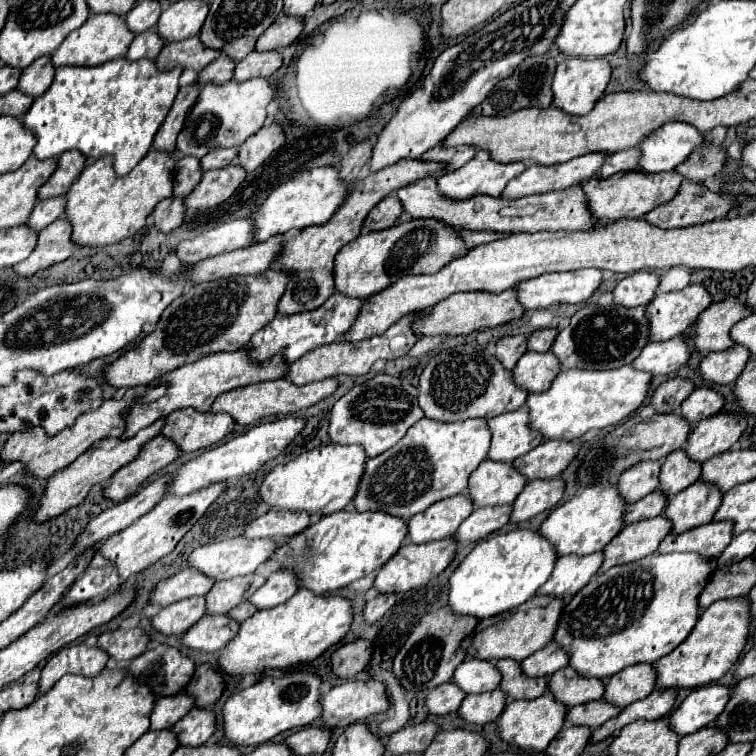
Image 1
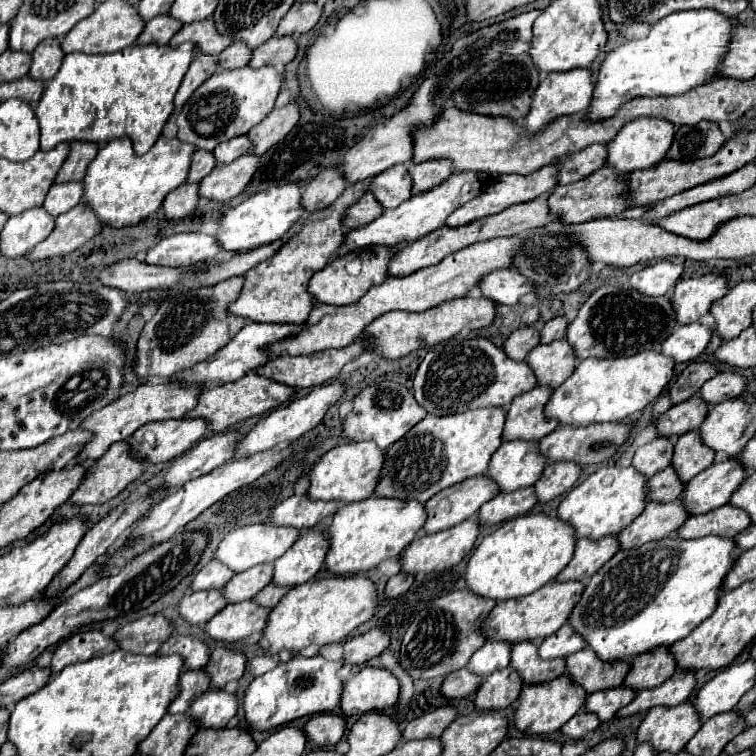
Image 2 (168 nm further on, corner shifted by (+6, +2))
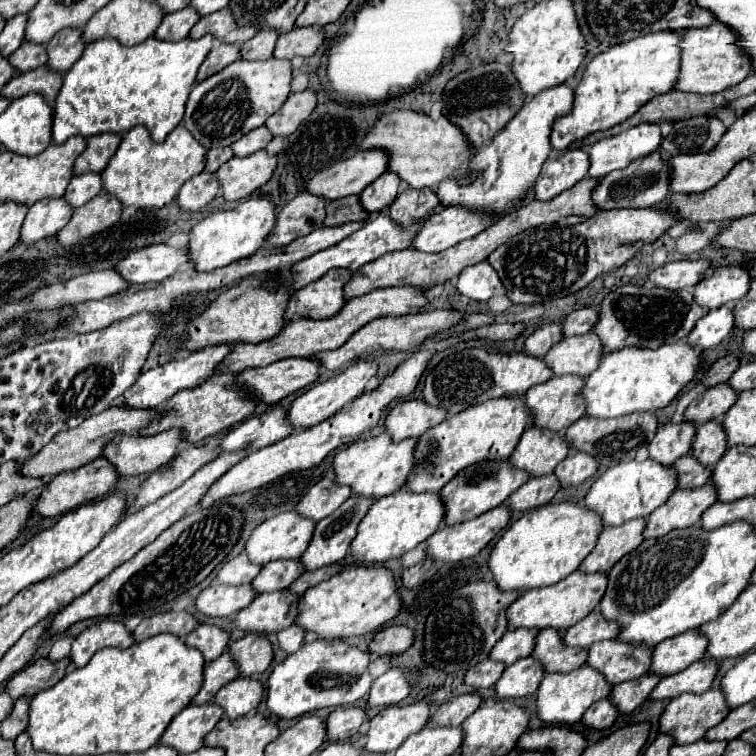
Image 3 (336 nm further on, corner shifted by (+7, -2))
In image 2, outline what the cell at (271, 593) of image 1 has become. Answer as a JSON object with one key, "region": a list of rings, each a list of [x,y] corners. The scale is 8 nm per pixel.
{"region":[[[313,528],[307,536],[297,540],[281,558],[273,562],[275,586],[297,586],[311,580],[323,566],[327,542],[325,536]]]}

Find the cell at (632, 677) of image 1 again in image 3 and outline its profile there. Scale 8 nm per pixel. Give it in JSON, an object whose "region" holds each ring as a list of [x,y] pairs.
{"region":[[[698,628],[688,630],[686,634],[678,634],[676,638],[668,638],[668,642],[660,642],[660,646],[654,648],[650,672],[658,676],[676,674],[688,668],[692,662],[702,660],[706,648],[708,638]]]}

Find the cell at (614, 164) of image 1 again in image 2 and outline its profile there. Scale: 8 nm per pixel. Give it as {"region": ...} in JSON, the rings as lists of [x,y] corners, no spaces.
{"region":[[[593,144],[577,154],[555,160],[555,164],[559,166],[559,184],[579,182],[607,164],[607,146]]]}

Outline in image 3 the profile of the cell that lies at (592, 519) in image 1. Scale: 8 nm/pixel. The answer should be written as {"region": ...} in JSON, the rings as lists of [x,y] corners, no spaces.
{"region":[[[644,460],[644,462],[620,462],[612,468],[608,468],[590,488],[590,492],[584,498],[586,508],[598,510],[606,526],[620,526],[632,518],[646,518],[652,514],[658,506],[662,506],[670,494],[678,486],[678,472],[672,466],[664,466],[656,460]]]}

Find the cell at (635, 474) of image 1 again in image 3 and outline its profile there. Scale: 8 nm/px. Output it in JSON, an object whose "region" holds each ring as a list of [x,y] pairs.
{"region":[[[668,422],[658,428],[654,440],[648,444],[650,458],[666,466],[674,464],[678,458],[692,450],[692,440],[696,434],[694,422]]]}

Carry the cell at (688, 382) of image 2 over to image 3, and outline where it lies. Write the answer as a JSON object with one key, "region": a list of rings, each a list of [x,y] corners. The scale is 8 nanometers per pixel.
{"region":[[[724,356],[720,358],[704,376],[702,384],[704,386],[716,386],[716,384],[722,384],[722,382],[728,382],[730,376],[736,372],[736,368],[740,366],[740,360],[736,356]]]}

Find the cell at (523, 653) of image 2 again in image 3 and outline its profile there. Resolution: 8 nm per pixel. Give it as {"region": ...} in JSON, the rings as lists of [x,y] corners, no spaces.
{"region":[[[542,630],[536,638],[534,654],[544,664],[546,672],[572,672],[586,664],[586,648],[570,648],[564,644],[564,630]]]}

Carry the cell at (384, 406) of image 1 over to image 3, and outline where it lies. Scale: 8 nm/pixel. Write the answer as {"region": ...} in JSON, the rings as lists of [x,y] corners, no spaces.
{"region":[[[404,400],[390,410],[386,418],[386,430],[392,436],[392,440],[400,442],[424,434],[426,430],[438,426],[446,418],[448,412],[444,408],[430,406],[422,400]]]}

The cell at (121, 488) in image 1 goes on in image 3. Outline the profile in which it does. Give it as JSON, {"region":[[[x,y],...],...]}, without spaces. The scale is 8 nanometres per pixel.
{"region":[[[102,456],[88,462],[86,466],[78,468],[78,470],[70,470],[70,472],[60,472],[56,474],[48,484],[46,488],[38,494],[40,498],[36,498],[36,504],[30,512],[30,516],[40,516],[40,518],[54,518],[54,516],[60,516],[60,514],[66,514],[74,508],[78,508],[80,504],[86,504],[90,500],[96,500],[96,498],[102,498],[106,496],[110,490],[116,488],[116,470],[114,466],[110,466],[110,462],[106,462]]]}

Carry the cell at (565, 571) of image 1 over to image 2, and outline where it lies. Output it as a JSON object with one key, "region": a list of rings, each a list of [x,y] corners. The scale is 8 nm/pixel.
{"region":[[[601,538],[597,542],[589,542],[589,540],[581,540],[575,544],[575,552],[571,562],[557,574],[555,582],[569,582],[569,580],[577,580],[577,582],[585,582],[587,578],[591,578],[601,564],[605,564],[615,552],[619,550],[617,546],[617,538]]]}

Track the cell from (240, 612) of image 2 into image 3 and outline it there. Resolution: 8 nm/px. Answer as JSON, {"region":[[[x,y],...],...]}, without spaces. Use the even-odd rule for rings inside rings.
{"region":[[[276,590],[260,594],[250,606],[240,610],[234,618],[234,624],[246,632],[280,632],[294,624],[298,616],[300,596],[290,590]],[[292,614],[292,618],[290,618]]]}

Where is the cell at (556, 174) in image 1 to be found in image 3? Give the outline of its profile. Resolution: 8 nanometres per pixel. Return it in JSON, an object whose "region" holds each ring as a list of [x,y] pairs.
{"region":[[[442,210],[430,216],[412,238],[410,248],[418,252],[436,254],[456,246],[458,242],[472,238],[484,230],[484,222],[476,214],[464,214],[464,210]]]}

